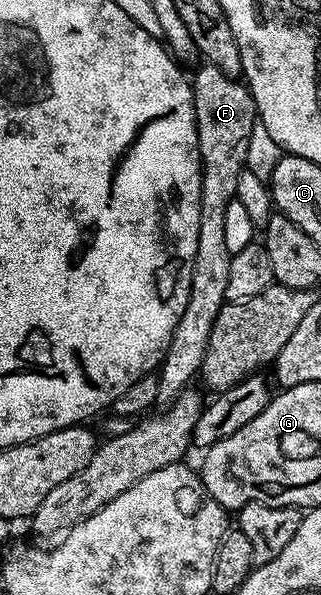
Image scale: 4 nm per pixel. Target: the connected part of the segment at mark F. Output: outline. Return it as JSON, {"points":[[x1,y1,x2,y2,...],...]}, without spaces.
{"points":[[205,63,203,67,197,67,196,77,193,75,190,80,202,169,198,254,186,310,172,331,172,341,164,351,164,359,160,361,158,369,160,385,156,399,164,406,174,403,181,392,191,385,188,383,192,376,194,380,199,373,214,318,218,318,218,310,226,303,224,295,232,261,232,253,226,250,226,206,236,199,238,178,246,170,246,146,250,142,250,130,258,120,252,94,237,77,227,76,213,64]]}

